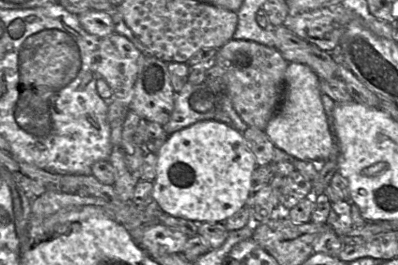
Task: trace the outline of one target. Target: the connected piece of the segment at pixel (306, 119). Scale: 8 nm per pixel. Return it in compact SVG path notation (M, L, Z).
M290 62L284 74L281 104L264 132L271 142L292 157L311 162L326 161L332 151L331 137L321 100L320 79L306 64Z

